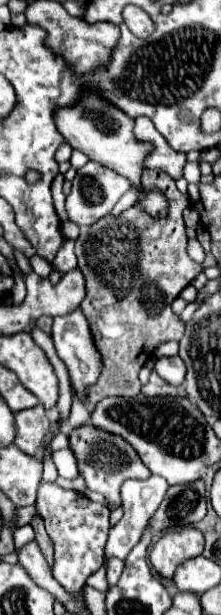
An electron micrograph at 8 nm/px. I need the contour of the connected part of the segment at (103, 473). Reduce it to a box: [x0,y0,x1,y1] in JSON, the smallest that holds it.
[70,425,152,509]

